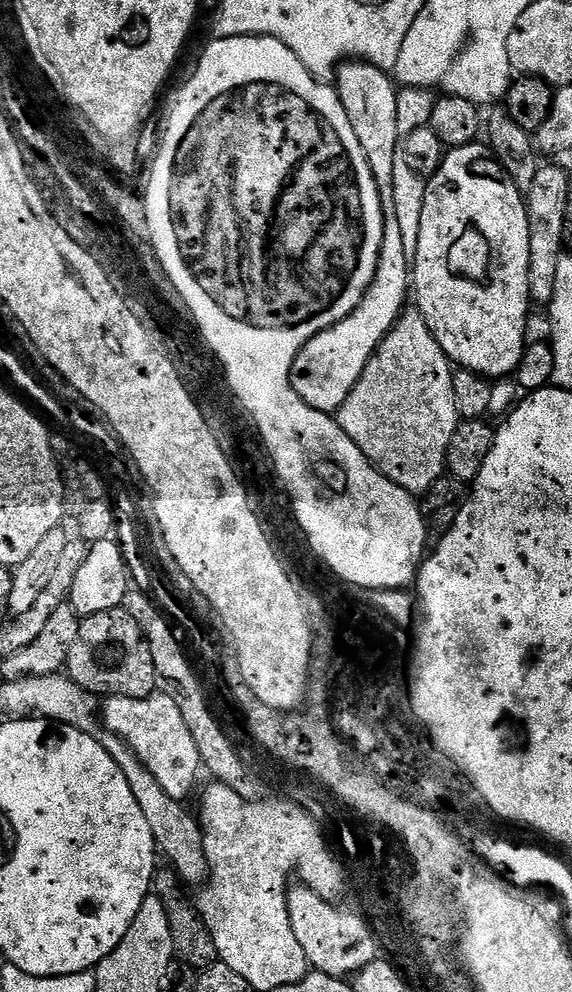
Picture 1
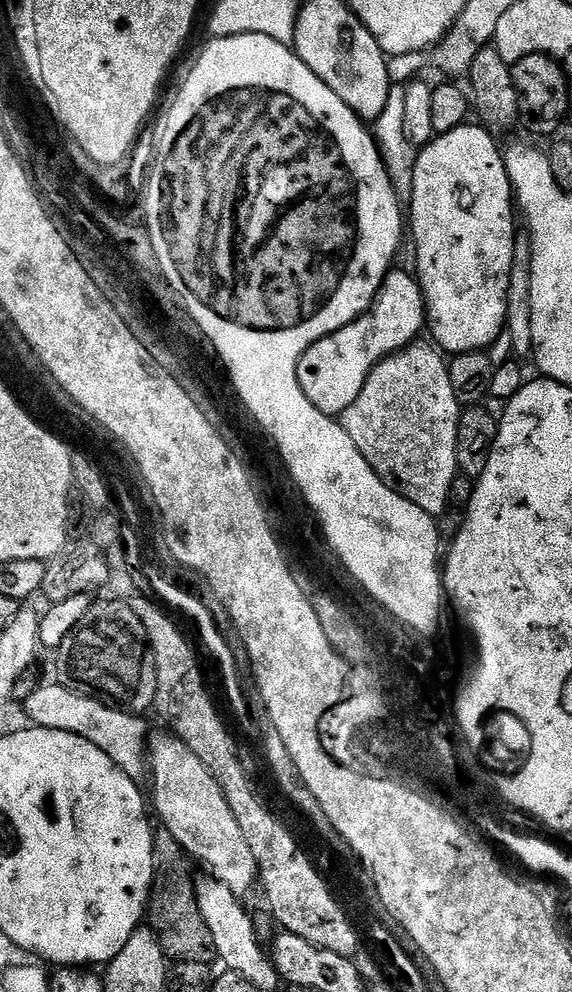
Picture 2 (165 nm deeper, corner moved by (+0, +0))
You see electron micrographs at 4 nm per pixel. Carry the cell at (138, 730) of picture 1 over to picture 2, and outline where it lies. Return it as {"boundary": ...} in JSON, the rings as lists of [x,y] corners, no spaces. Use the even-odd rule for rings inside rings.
{"boundary":[[[59,682],[44,684],[36,688],[28,696],[24,708],[33,725],[37,728],[50,730],[66,730],[66,734],[78,734],[86,738],[86,742],[94,742],[98,750],[102,750],[120,769],[137,782],[145,779],[150,768],[150,756],[146,749],[150,744],[150,731],[143,724],[139,715],[124,711],[123,708],[113,708],[89,696],[78,694],[64,687]]]}

